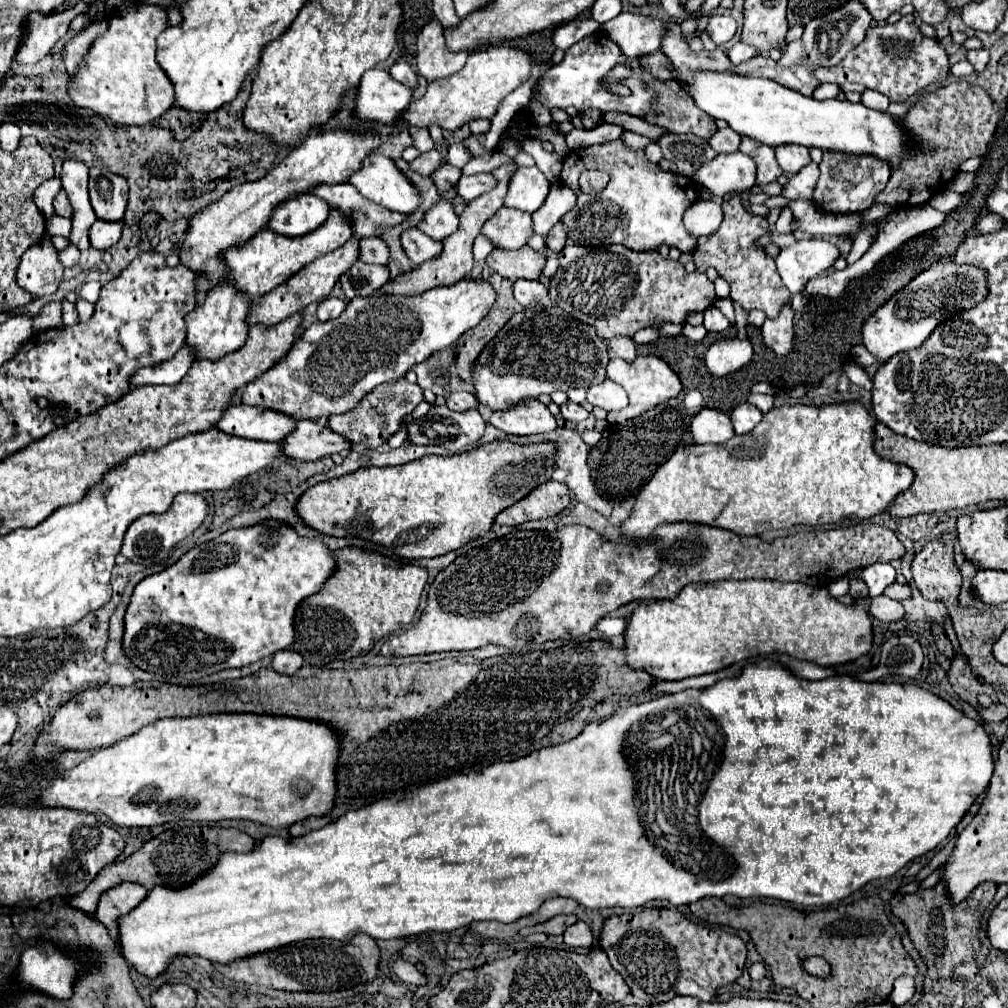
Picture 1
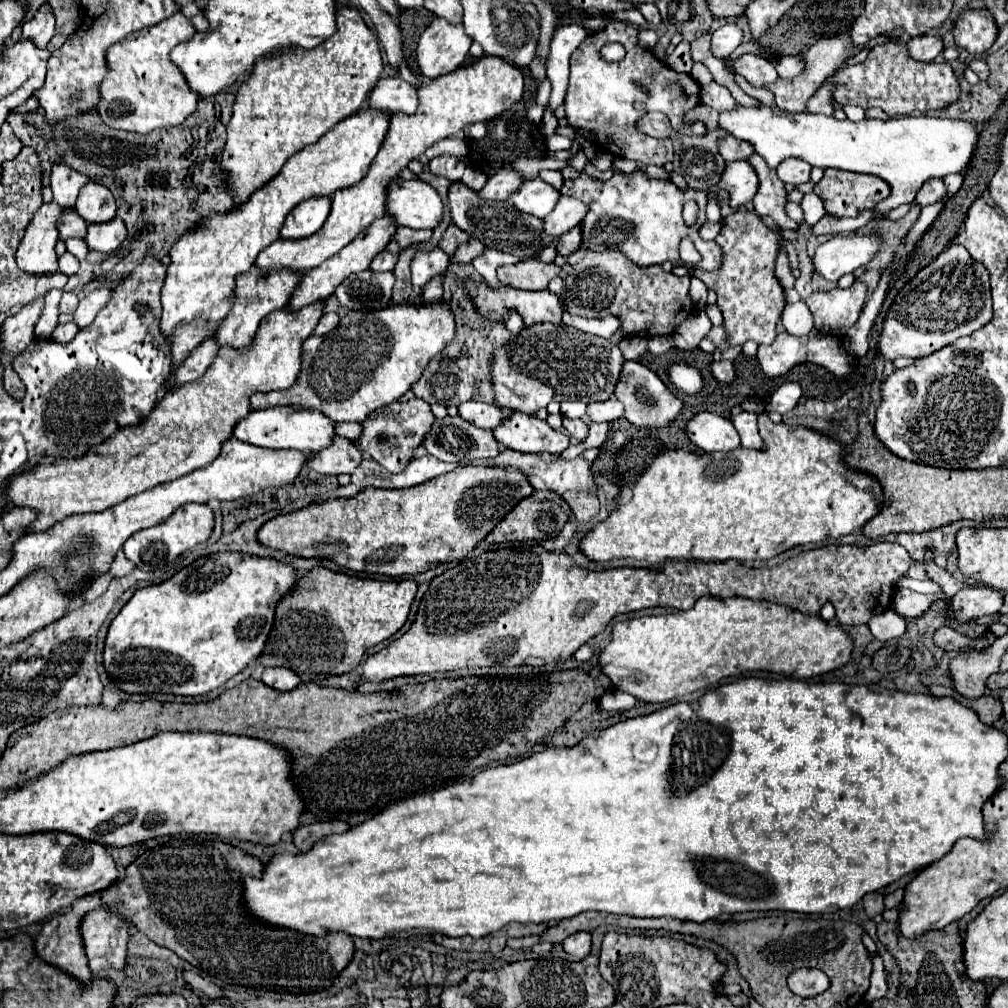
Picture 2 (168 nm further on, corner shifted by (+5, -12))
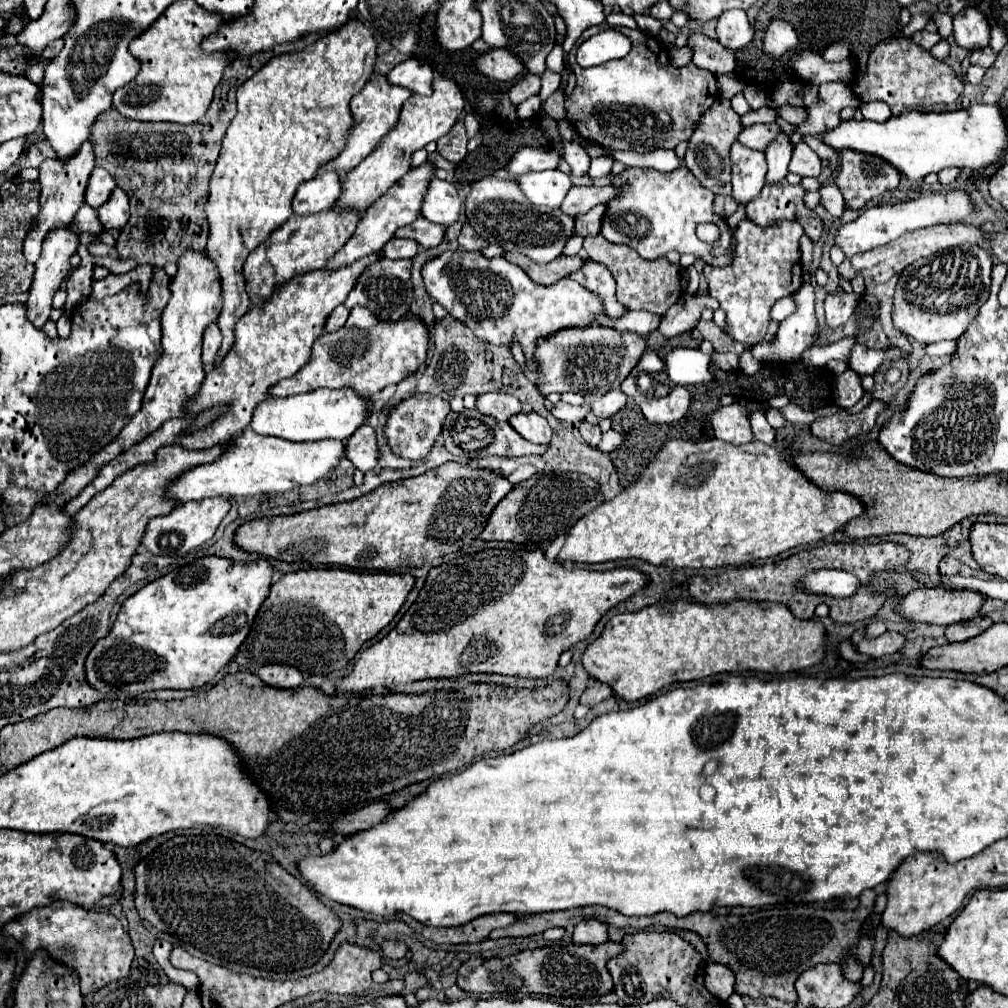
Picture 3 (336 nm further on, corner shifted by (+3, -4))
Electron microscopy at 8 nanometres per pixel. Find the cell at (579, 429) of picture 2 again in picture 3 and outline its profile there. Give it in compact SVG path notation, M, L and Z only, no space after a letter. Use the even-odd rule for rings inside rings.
M582 420L582 422L578 424L578 430L580 430L582 438L584 438L588 444L596 446L596 444L600 442L600 436L602 436L602 432L600 432L600 428L598 428L596 424L592 424L592 422L588 422L588 420Z

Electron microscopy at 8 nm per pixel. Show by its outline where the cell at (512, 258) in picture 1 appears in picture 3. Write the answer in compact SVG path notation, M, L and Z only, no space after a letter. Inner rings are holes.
M506 252L504 258L512 264L516 264L516 266L524 268L524 272L536 284L546 284L546 286L562 280L564 276L576 272L582 266L580 256L560 256L560 258L554 258L548 264L536 264L530 258L524 258L524 254L520 254L520 252Z

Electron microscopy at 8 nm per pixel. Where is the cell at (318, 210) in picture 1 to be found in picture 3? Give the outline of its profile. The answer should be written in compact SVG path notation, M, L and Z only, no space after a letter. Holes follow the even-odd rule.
M318 172L310 182L304 182L294 200L292 210L300 216L320 214L330 210L340 196L340 178L334 172Z

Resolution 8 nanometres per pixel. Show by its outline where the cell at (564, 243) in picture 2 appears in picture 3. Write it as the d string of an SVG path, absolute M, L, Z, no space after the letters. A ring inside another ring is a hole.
M600 204L600 206L592 208L590 212L576 216L576 234L580 234L582 238L596 236L600 232L600 218L602 218L604 210L606 210L606 206Z

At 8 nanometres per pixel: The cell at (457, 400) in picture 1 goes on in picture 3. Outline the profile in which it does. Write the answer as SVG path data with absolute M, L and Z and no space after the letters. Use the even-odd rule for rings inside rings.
M482 394L476 398L476 410L496 420L508 420L522 410L518 398L510 394Z

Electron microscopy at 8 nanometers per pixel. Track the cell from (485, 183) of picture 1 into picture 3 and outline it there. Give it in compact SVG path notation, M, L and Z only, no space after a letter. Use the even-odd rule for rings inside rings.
M522 148L512 156L512 162L508 162L506 170L510 172L512 178L518 178L528 172L538 172L538 170L550 170L556 168L560 162L560 156L556 152L542 152L534 148Z

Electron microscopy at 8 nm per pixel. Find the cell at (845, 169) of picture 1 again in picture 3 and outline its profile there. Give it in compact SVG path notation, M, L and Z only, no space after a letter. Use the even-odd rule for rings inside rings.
M844 150L844 154L840 154L840 172L834 184L840 188L844 204L850 210L862 210L874 196L892 192L898 182L900 172L880 158L854 150Z

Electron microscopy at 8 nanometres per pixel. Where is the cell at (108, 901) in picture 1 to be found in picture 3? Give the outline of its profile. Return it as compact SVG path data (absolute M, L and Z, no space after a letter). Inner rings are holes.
M52 902L50 906L36 908L18 920L6 924L2 934L14 936L24 942L26 956L30 958L38 948L46 948L48 954L72 968L80 976L82 994L96 992L114 980L122 980L130 972L130 964L134 960L134 950L130 944L130 936L124 932L120 920L108 912L88 910L84 906L68 904L68 902Z

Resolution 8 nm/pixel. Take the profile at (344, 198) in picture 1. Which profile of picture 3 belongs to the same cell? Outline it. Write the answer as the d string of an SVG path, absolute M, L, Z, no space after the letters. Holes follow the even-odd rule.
M420 216L410 226L398 228L396 238L410 238L410 240L416 240L420 248L434 248L442 242L444 230L446 230L444 226L432 224L432 222L428 222L426 218Z

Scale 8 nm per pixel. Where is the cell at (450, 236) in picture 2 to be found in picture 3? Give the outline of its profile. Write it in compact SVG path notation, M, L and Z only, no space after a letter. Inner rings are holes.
M464 224L462 230L460 230L460 236L458 236L458 244L462 250L482 250L484 246L488 246L488 242L484 238L480 238L476 234L476 230L472 230L470 224Z

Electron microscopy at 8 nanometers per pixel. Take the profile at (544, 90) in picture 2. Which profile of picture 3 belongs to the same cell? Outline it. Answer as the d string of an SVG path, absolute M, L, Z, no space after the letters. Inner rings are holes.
M534 94L534 96L530 96L528 100L524 100L524 102L518 106L518 116L520 116L520 118L536 116L536 114L538 114L538 110L540 110L540 104L542 104L542 100L540 100L540 94Z

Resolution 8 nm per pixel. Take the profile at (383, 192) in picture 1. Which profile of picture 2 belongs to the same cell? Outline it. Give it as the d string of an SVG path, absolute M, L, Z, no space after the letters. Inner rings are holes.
M402 180L394 184L396 186L390 188L390 200L386 200L386 214L400 226L434 230L444 214L440 194L422 180Z

